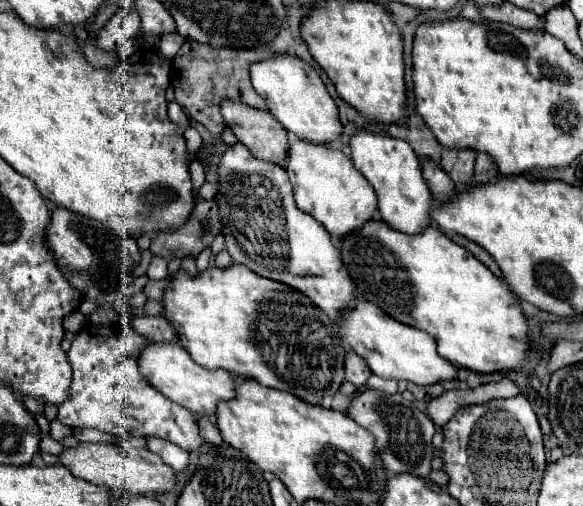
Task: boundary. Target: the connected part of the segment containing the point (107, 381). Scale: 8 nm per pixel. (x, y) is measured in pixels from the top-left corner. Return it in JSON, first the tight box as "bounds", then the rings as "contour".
{"bounds":[58,323,204,451],"contour":[[[128,323],[118,327],[90,325],[74,335],[72,347],[66,353],[72,367],[72,385],[68,399],[58,407],[58,419],[76,427],[94,427],[112,435],[138,435],[138,437],[162,437],[178,447],[192,451],[204,441],[198,435],[196,417],[182,405],[172,403],[160,391],[156,391],[136,367],[140,349],[148,345]]]}

